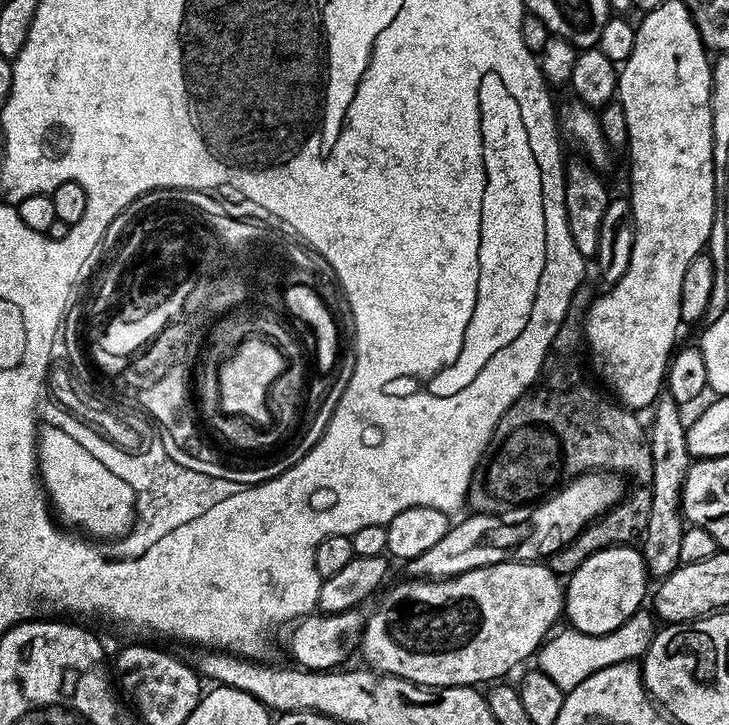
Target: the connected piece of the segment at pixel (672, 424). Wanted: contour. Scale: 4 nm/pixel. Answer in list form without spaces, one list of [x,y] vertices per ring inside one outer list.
[[[661,395],[651,409],[652,425],[646,428],[648,449],[652,451],[652,474],[650,487],[652,490],[652,505],[650,506],[650,522],[642,537],[644,561],[648,567],[648,575],[652,578],[668,576],[679,568],[680,551],[682,550],[682,534],[686,527],[684,513],[680,510],[680,495],[684,479],[688,473],[690,457],[686,446],[686,420],[680,417],[681,405],[674,397]]]

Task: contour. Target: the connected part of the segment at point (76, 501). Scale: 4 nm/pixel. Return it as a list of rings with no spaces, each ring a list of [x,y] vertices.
[[[50,405],[48,416],[41,415],[38,420],[38,475],[55,519],[65,529],[103,542],[107,536],[116,536],[116,532],[128,528],[128,520],[132,518],[132,492],[128,492],[124,480],[116,480],[116,476],[96,460],[96,456],[114,455],[109,443],[96,444],[92,456],[88,456],[88,448],[80,448],[80,440],[96,440],[96,436],[88,436],[88,428],[80,428],[72,416],[64,416],[64,406]]]

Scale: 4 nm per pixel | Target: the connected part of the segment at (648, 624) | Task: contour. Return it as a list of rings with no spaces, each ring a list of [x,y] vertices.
[[[651,611],[648,612],[635,612],[630,618],[626,618],[626,622],[622,622],[622,626],[618,626],[618,630],[610,630],[610,634],[586,634],[568,626],[565,627],[565,632],[557,631],[549,635],[538,653],[539,671],[545,672],[553,682],[558,682],[560,688],[567,690],[578,686],[578,682],[586,682],[590,674],[606,670],[606,666],[627,660],[639,661],[647,654],[650,642],[658,631],[657,617]]]

